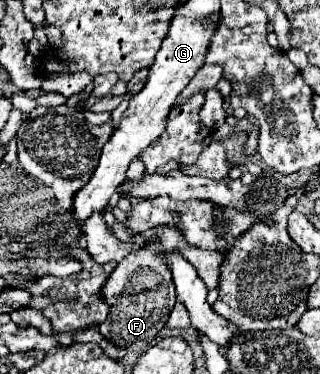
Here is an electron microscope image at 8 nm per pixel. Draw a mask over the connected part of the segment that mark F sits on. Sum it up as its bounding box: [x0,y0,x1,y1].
[97,240,175,354]

